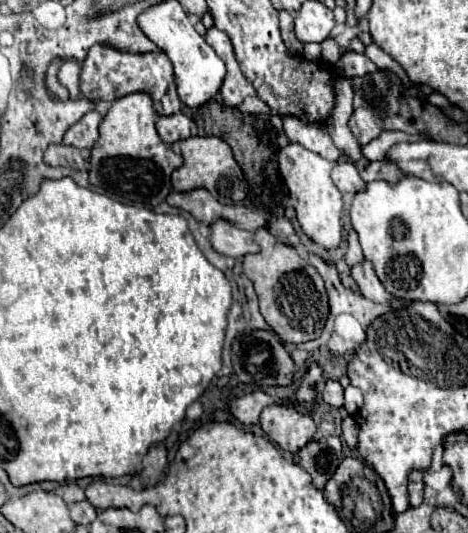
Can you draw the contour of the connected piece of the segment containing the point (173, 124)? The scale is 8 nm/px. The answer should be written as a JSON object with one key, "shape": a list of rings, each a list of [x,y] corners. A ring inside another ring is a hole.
{"shape":[[[177,112],[171,116],[159,116],[157,120],[157,132],[161,140],[167,144],[189,138],[189,130],[191,130],[191,118],[183,112]]]}

